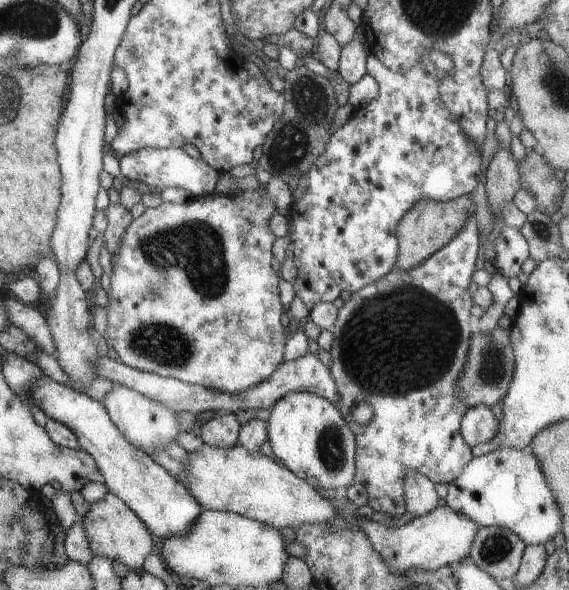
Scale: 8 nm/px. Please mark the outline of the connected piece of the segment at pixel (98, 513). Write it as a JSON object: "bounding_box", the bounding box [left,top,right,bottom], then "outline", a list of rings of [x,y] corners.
{"bounding_box":[81,492,151,570],"outline":[[[106,492],[102,499],[90,504],[81,523],[90,551],[94,556],[102,556],[111,561],[118,561],[131,570],[140,569],[144,557],[151,553],[151,533],[138,519],[138,516],[112,492]]]}

